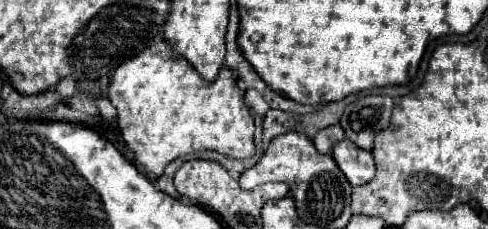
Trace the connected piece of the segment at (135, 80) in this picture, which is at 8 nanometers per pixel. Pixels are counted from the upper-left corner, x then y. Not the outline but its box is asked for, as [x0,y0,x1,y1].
[106,40,254,178]

